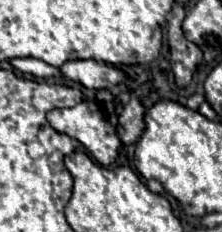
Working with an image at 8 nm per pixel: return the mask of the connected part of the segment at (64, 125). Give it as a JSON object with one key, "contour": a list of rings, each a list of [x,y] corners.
{"contour":[[[83,100],[73,108],[51,110],[47,120],[57,132],[65,132],[67,136],[77,138],[99,164],[111,166],[117,160],[121,140],[115,126],[107,120],[105,112],[97,108],[95,102]]]}

